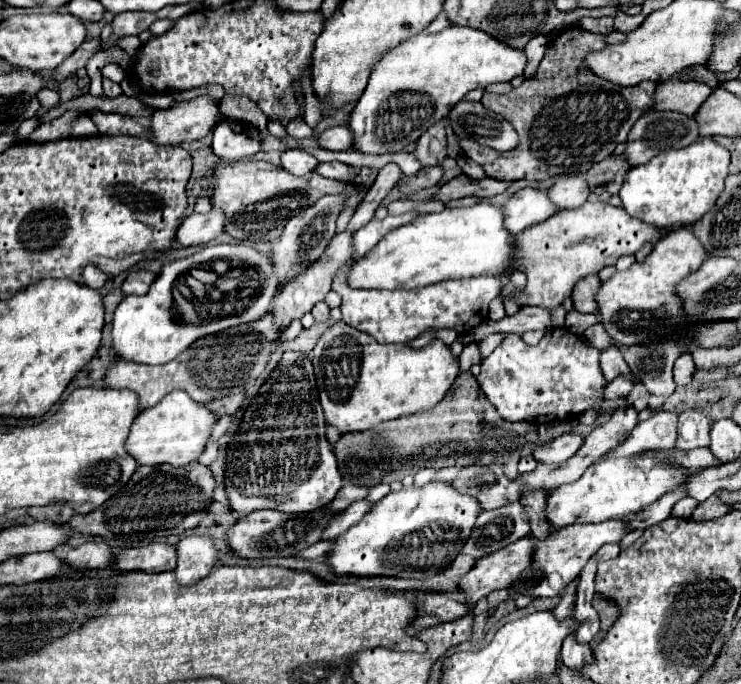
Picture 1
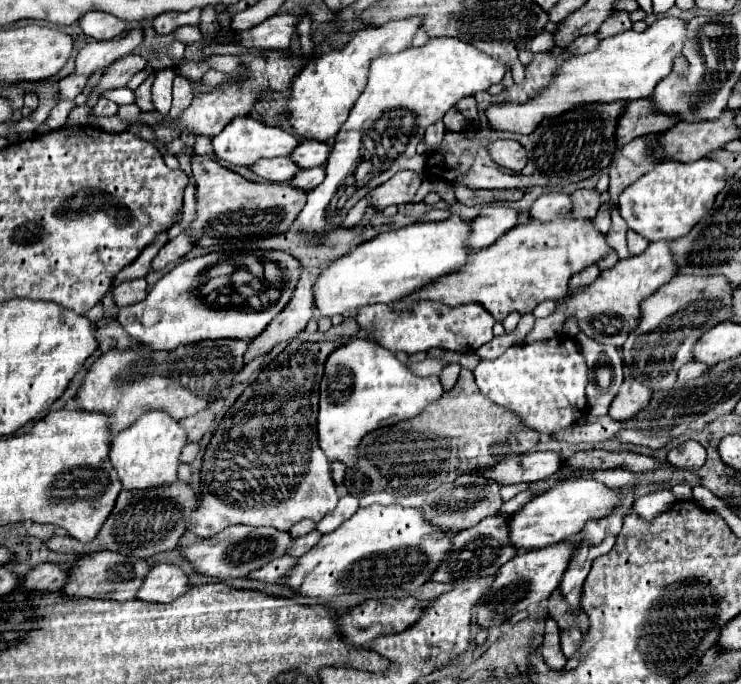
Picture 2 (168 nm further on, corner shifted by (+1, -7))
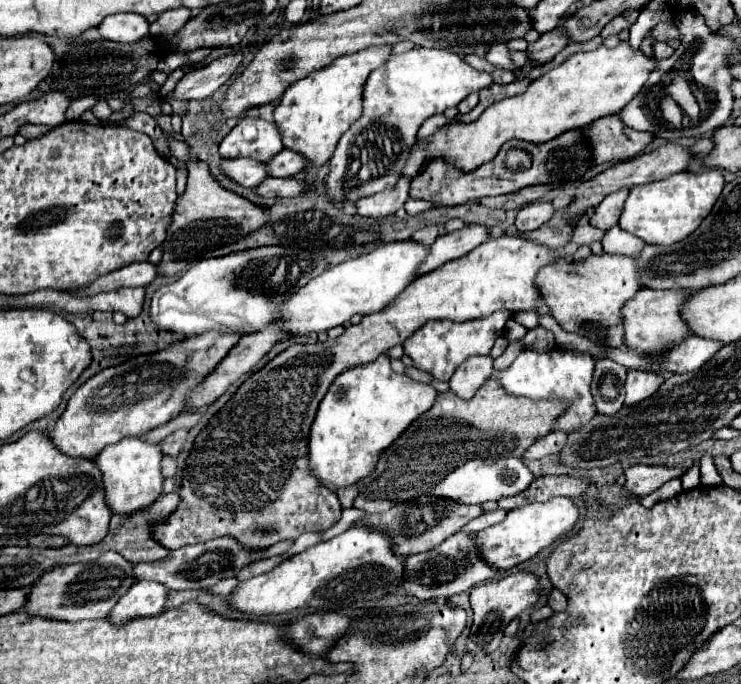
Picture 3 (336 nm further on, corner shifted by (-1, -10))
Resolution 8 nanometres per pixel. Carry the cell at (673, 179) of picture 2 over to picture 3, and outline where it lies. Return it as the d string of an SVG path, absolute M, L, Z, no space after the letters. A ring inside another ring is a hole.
M711 169L703 173L683 171L661 181L633 187L625 201L619 227L651 245L679 243L687 235L691 235L701 225L701 221L711 213L715 201L723 191L723 185L723 175Z

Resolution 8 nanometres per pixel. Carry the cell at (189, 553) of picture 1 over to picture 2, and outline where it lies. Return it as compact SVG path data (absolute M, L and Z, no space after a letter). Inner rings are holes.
M157 564L151 568L149 576L145 576L145 584L141 592L137 592L139 600L147 602L173 602L183 596L191 588L189 576L177 564Z

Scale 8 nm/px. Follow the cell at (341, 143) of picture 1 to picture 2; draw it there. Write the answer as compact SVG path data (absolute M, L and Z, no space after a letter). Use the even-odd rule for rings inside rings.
M303 140L295 148L291 160L295 164L301 164L301 168L313 168L313 166L325 166L329 154L331 154L331 144L319 140Z

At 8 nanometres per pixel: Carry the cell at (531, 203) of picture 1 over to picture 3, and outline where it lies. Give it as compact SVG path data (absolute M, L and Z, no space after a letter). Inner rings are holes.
M469 225L469 227L461 229L461 231L439 235L435 239L435 243L429 247L427 257L419 265L417 275L431 273L431 271L435 271L437 267L441 267L445 263L467 255L469 251L479 247L487 237L489 237L487 227L483 227L483 225Z

